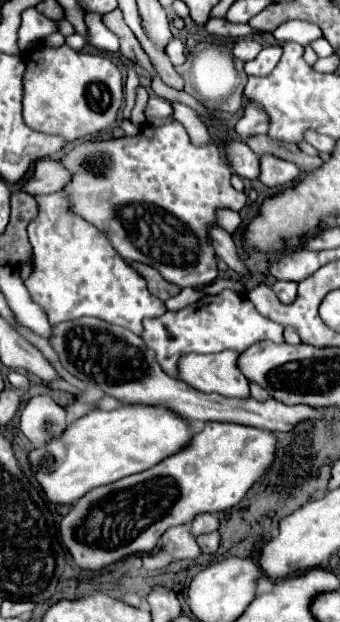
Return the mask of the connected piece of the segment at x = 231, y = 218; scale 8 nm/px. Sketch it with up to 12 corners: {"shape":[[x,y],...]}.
{"shape":[[232,210],[217,211],[218,224],[234,234],[242,219]]}

